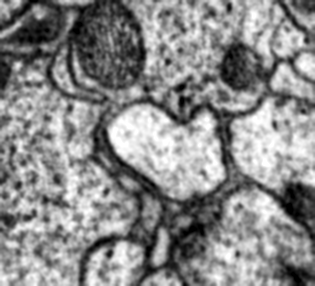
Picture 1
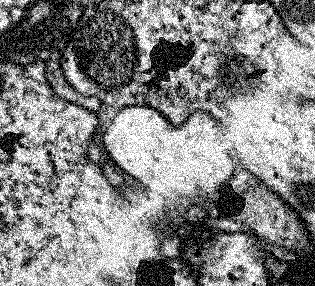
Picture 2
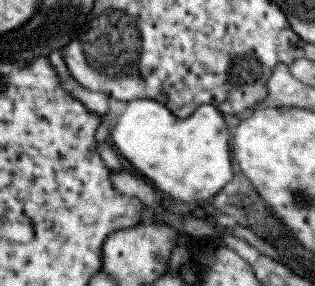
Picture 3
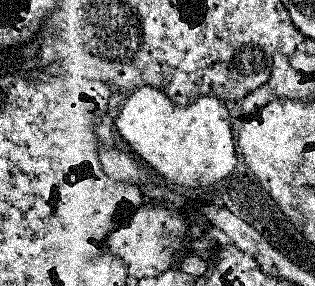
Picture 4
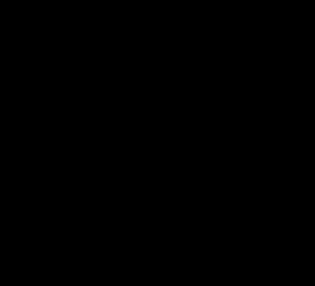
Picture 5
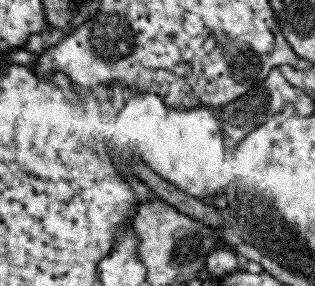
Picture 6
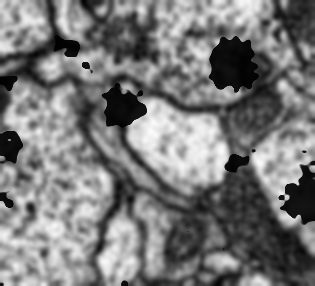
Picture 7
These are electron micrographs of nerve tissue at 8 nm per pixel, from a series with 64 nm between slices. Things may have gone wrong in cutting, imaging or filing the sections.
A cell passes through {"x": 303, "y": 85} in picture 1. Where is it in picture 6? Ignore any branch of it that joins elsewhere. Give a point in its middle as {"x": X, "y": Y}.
{"x": 256, "y": 107}

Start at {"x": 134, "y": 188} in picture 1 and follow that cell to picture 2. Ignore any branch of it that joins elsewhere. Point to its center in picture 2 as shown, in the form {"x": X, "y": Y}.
{"x": 113, "y": 175}

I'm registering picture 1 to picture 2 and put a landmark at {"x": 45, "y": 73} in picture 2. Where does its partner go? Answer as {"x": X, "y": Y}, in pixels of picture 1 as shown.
{"x": 50, "y": 68}

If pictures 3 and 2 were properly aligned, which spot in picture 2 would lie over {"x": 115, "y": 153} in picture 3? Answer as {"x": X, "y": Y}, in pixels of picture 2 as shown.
{"x": 110, "y": 158}

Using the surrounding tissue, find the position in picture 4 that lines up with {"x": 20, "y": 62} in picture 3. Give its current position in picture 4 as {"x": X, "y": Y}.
{"x": 19, "y": 72}

